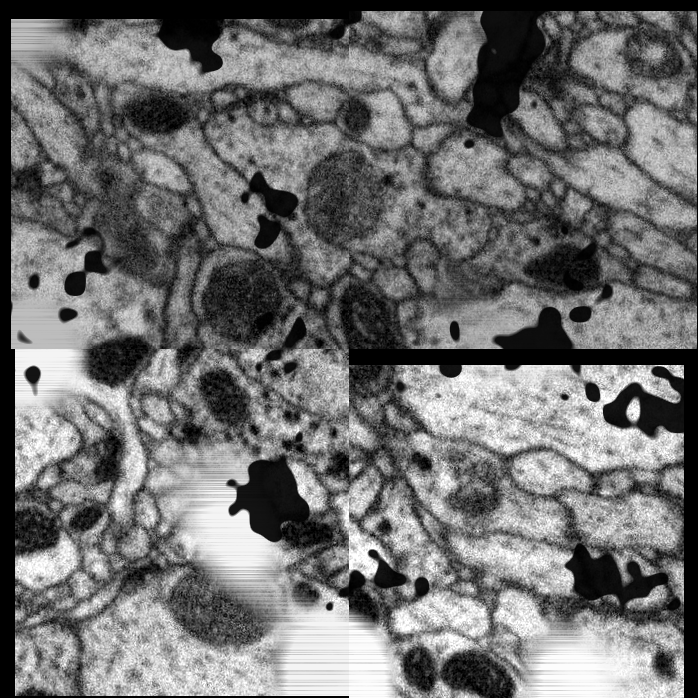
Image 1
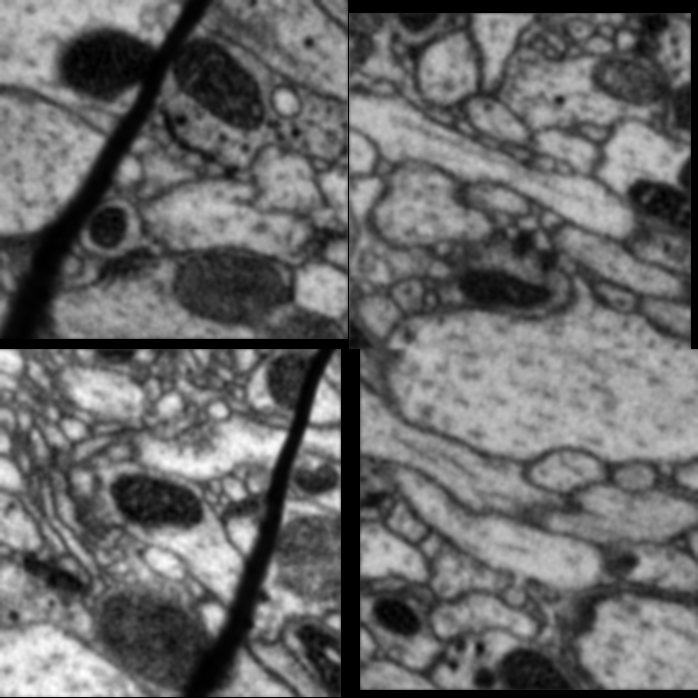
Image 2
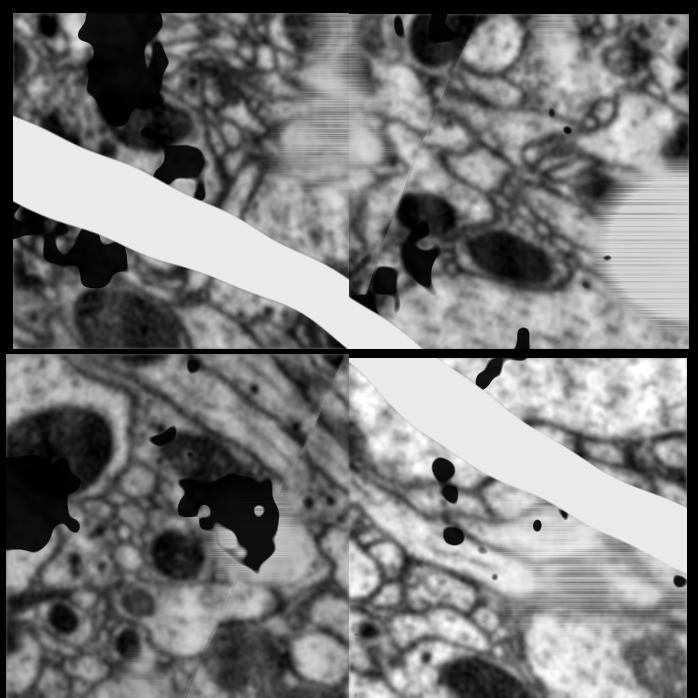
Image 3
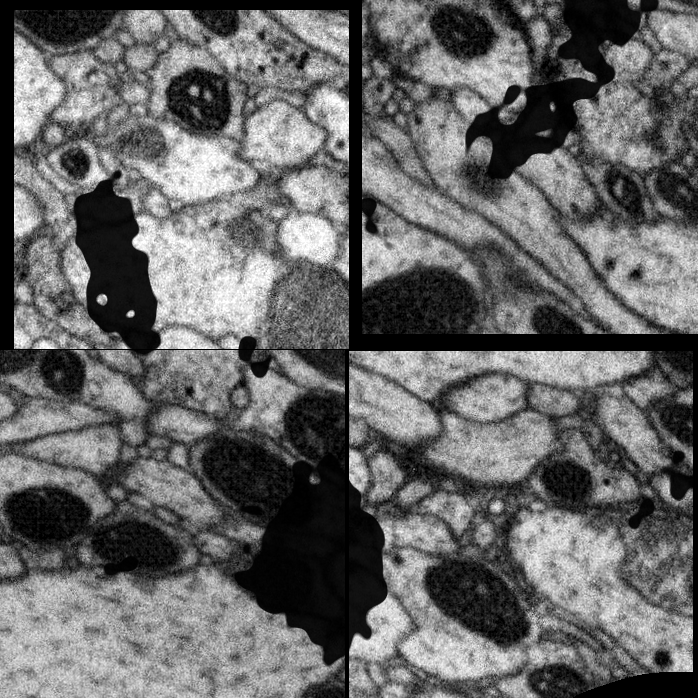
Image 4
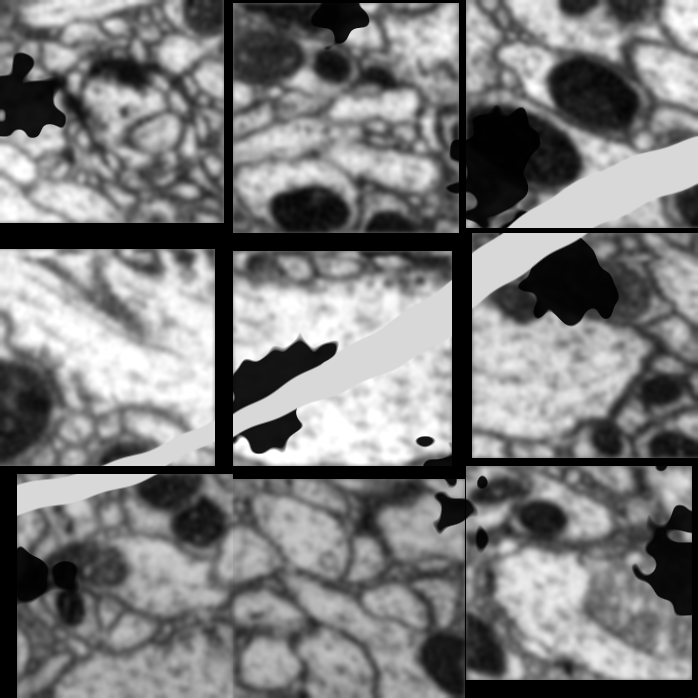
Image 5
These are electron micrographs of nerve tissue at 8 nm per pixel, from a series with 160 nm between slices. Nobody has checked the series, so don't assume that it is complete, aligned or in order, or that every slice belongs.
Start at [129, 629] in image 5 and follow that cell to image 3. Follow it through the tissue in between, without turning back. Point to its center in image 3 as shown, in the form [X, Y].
[93, 668]

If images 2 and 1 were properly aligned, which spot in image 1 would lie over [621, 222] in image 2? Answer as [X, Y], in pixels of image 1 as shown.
[622, 193]

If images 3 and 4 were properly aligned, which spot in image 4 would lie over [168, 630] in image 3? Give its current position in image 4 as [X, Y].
[189, 180]

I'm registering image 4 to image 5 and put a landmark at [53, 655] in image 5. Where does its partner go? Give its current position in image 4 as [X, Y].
[49, 210]

